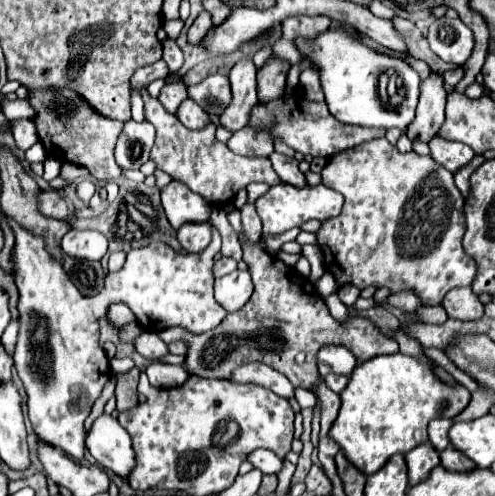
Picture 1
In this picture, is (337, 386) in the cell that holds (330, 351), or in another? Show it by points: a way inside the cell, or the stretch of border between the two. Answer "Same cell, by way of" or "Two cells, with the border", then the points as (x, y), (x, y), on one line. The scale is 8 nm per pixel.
Two cells, with the border (324, 378), (330, 374), (344, 375), (350, 377)

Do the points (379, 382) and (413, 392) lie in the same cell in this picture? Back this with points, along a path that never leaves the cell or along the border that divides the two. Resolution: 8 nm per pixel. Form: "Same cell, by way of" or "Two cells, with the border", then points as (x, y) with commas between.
Same cell, by way of (395, 390)

